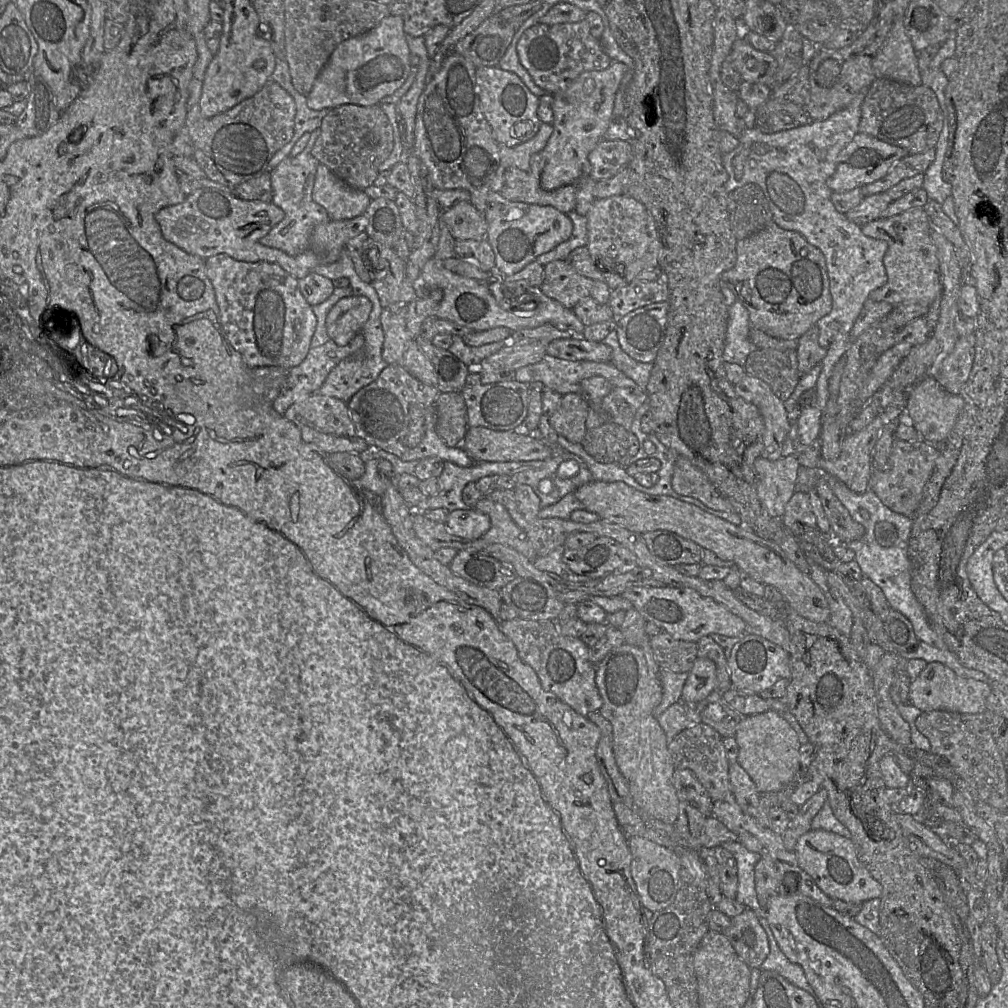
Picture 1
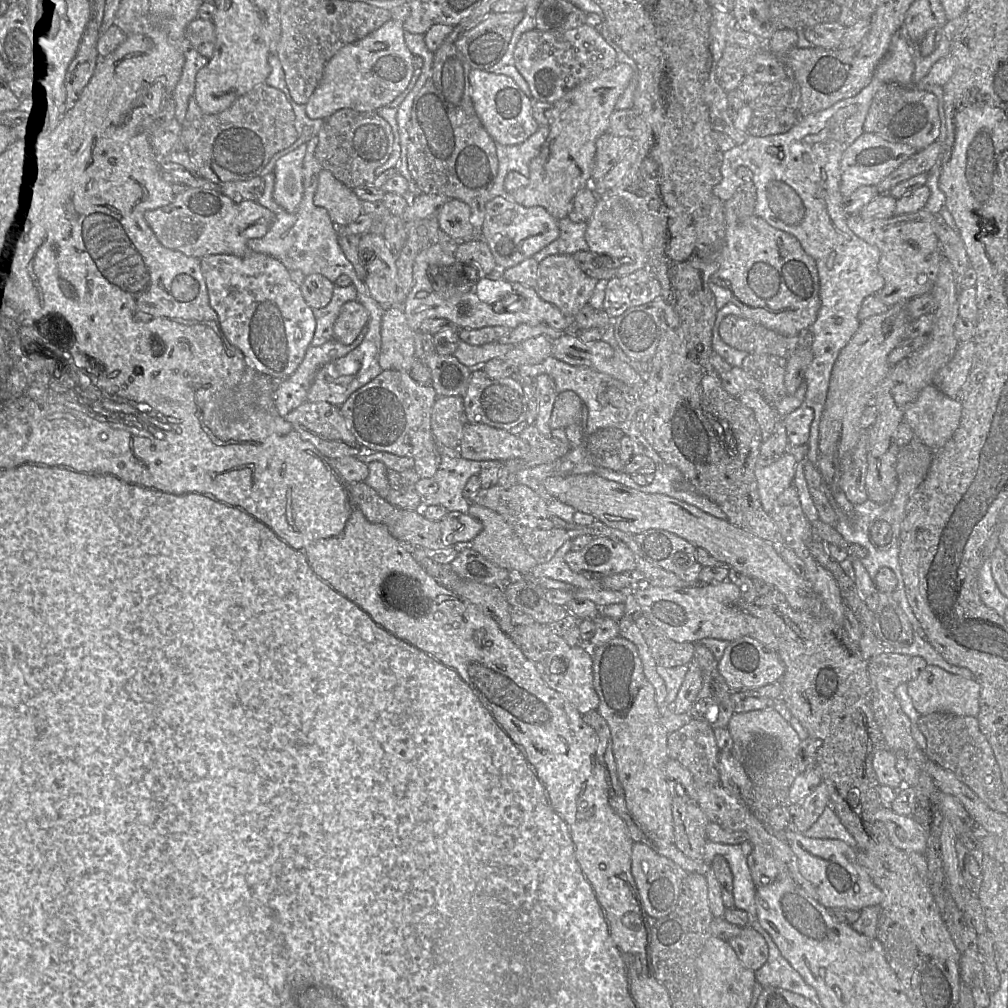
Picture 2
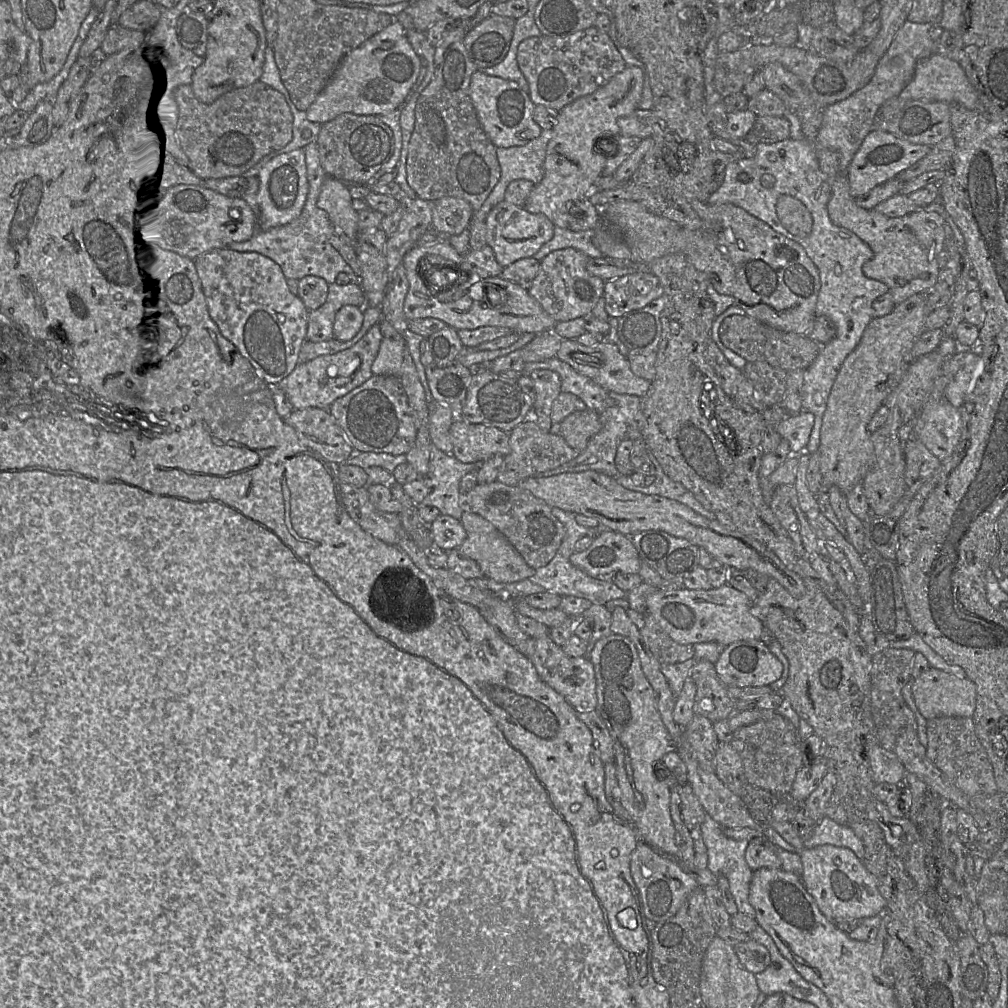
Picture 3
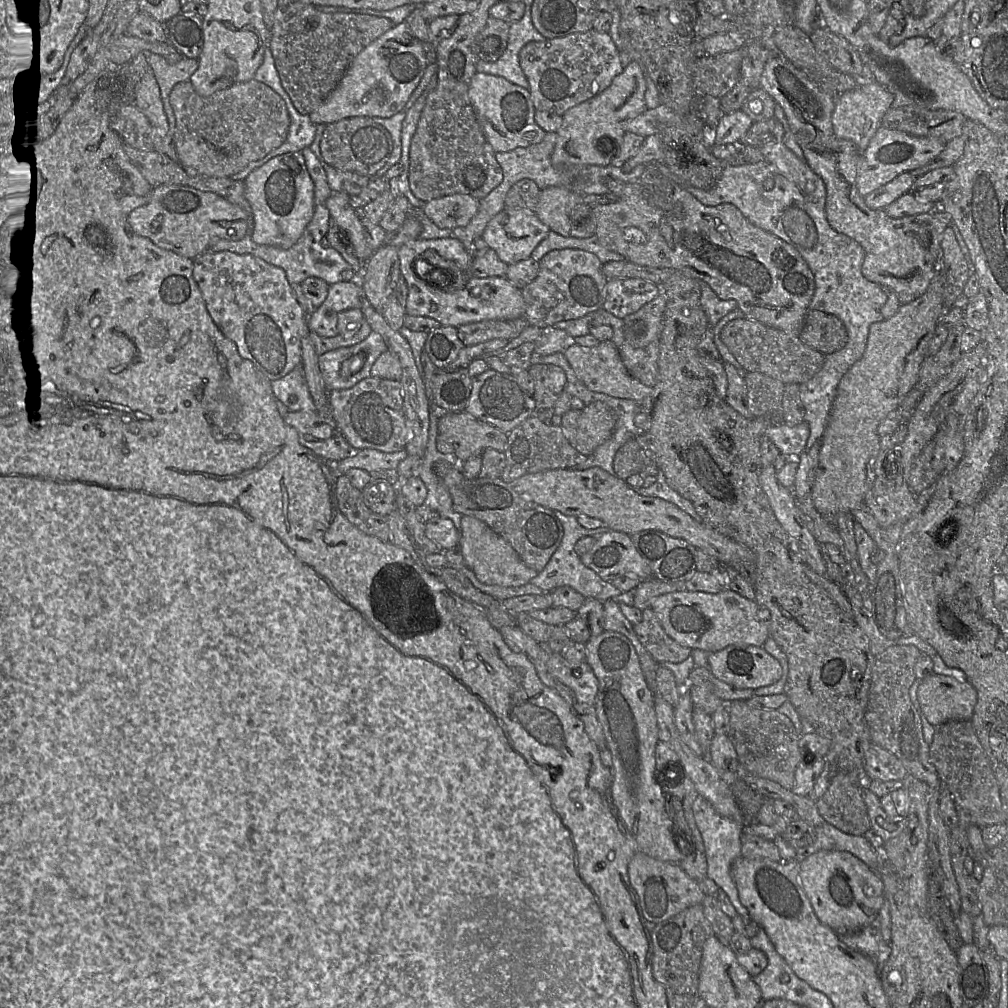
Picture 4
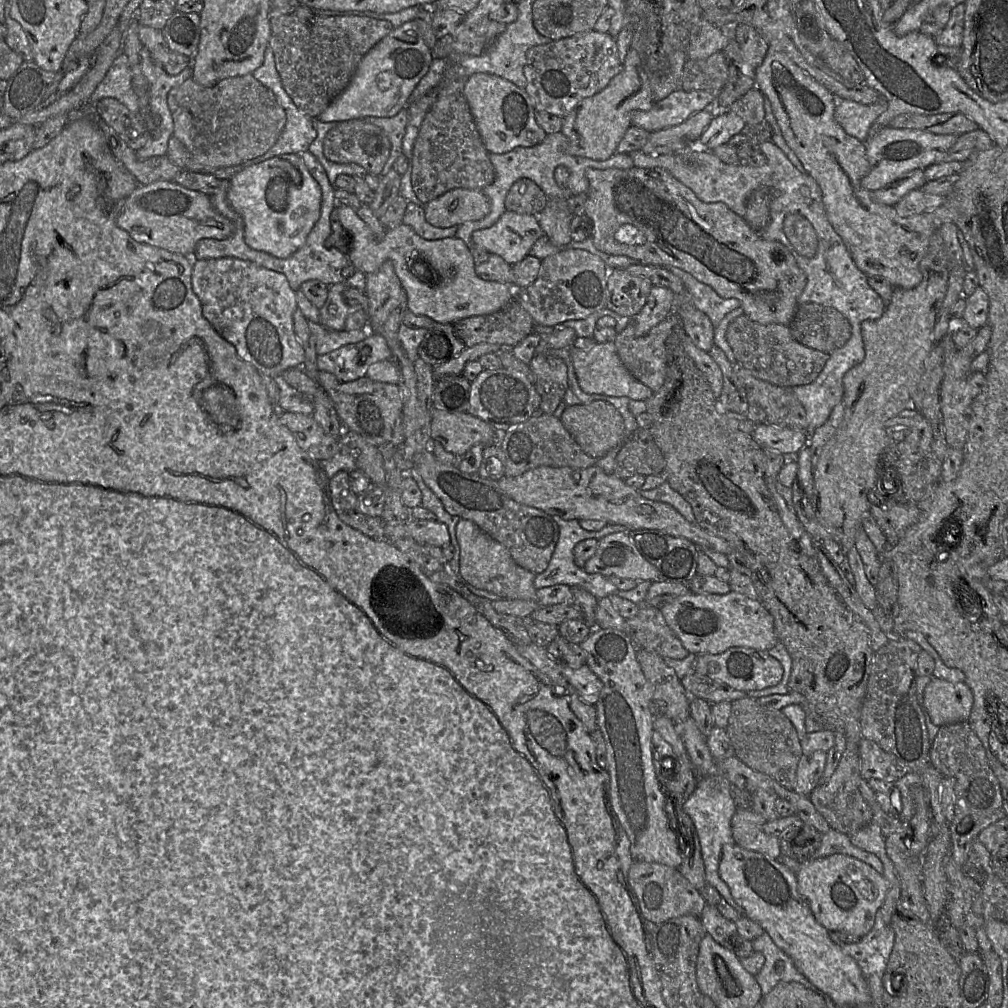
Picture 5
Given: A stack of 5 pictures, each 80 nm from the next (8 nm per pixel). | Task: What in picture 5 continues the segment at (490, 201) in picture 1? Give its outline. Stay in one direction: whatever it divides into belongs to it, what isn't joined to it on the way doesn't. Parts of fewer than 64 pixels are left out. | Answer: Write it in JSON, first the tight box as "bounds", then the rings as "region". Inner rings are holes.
{"bounds":[472,210,543,266],"region":[[[506,210],[489,228],[473,232],[472,246],[500,256],[513,266],[523,260],[533,244],[543,236],[537,215]]]}

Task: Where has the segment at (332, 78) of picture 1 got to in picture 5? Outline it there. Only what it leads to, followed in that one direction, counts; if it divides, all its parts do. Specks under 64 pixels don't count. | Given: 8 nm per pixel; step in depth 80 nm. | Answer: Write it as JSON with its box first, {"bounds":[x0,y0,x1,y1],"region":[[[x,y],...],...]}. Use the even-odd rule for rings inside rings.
{"bounds":[314,21,433,123],"region":[[[414,21],[394,28],[362,58],[346,88],[314,120],[339,123],[366,117],[390,118],[407,106],[409,97],[433,61],[431,49]]]}

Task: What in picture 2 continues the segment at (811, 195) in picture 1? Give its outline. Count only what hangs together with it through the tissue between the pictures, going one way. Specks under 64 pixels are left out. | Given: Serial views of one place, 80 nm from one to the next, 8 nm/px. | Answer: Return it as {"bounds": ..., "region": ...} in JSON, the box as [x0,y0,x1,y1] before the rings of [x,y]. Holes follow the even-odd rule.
{"bounds":[713,75,885,464],"region":[[[874,75],[873,79],[867,85],[865,88],[863,88],[858,94],[856,94],[853,97],[841,100],[837,103],[835,103],[833,106],[819,111],[814,114],[810,114],[805,117],[801,117],[799,121],[796,123],[796,125],[790,129],[786,133],[782,134],[776,134],[776,135],[770,135],[766,137],[757,137],[757,136],[752,136],[752,135],[747,135],[747,138],[745,142],[741,145],[737,145],[733,149],[722,153],[722,165],[721,165],[721,173],[722,173],[722,180],[719,184],[717,184],[713,188],[713,194],[720,198],[723,202],[728,201],[736,192],[736,190],[749,182],[753,182],[756,186],[757,190],[757,201],[755,205],[755,210],[754,214],[756,216],[759,216],[763,218],[768,224],[770,224],[772,227],[777,228],[779,230],[782,230],[784,232],[787,232],[789,234],[792,234],[795,236],[804,251],[813,257],[816,261],[817,264],[817,269],[818,269],[818,274],[819,274],[819,279],[820,279],[820,289],[819,289],[819,297],[821,300],[821,306],[817,315],[817,318],[815,322],[812,324],[810,327],[810,331],[813,336],[813,343],[812,343],[812,353],[813,353],[813,359],[810,365],[808,366],[807,370],[805,371],[804,375],[804,382],[807,384],[807,391],[804,399],[804,405],[808,406],[813,409],[814,411],[814,419],[811,424],[810,428],[810,437],[808,440],[808,453],[807,453],[807,460],[811,463],[817,464],[817,461],[820,456],[819,452],[819,425],[820,425],[820,419],[822,412],[824,410],[824,406],[826,403],[827,395],[828,395],[828,390],[829,390],[829,384],[830,384],[830,378],[832,374],[832,370],[834,367],[834,364],[841,352],[841,350],[849,343],[853,335],[856,333],[858,328],[860,327],[860,320],[858,318],[858,313],[861,309],[862,303],[867,298],[868,296],[874,295],[877,293],[879,290],[881,290],[885,286],[885,280],[882,277],[882,275],[878,271],[878,264],[879,260],[881,257],[880,250],[876,247],[873,246],[860,237],[858,237],[847,225],[847,216],[848,214],[843,210],[842,208],[842,199],[843,196],[840,192],[840,184],[841,184],[841,159],[842,155],[844,152],[847,150],[847,148],[854,143],[854,141],[864,133],[863,130],[863,125],[864,121],[866,119],[869,107],[871,105],[871,102],[873,100],[873,97],[877,93],[877,91],[884,85],[882,81],[877,79]],[[740,167],[746,167],[750,169],[752,172],[752,179],[749,182],[744,182],[741,178],[737,176],[737,171]]]}

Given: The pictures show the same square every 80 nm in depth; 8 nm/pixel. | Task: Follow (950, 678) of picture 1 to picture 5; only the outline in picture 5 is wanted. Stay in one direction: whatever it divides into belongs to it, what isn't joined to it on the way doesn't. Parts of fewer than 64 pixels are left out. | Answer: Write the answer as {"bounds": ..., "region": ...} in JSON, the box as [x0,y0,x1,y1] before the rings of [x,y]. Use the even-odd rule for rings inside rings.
{"bounds":[923,677,973,727],"region":[[[932,677],[924,689],[923,703],[937,727],[968,720],[973,693],[965,682],[949,682]]]}

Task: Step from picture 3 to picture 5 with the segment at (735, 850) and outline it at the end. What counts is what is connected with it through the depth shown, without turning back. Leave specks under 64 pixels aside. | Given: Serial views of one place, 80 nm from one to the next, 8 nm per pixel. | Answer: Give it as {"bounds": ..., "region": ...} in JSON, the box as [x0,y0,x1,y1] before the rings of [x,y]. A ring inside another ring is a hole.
{"bounds":[682,771,745,915],"region":[[[716,771],[709,775],[701,775],[694,792],[683,803],[682,808],[691,818],[699,838],[706,882],[714,887],[739,914],[745,915],[744,909],[735,902],[728,885],[721,879],[718,871],[723,846],[735,843],[732,836],[731,820],[737,806],[730,792],[730,783]]]}

